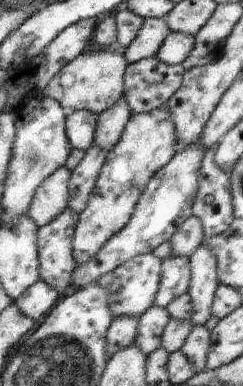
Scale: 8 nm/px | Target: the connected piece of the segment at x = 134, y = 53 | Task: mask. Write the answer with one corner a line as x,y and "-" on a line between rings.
145,18
137,37
131,41
129,47
122,49
123,57
128,64
156,57
169,32
169,26
164,19

